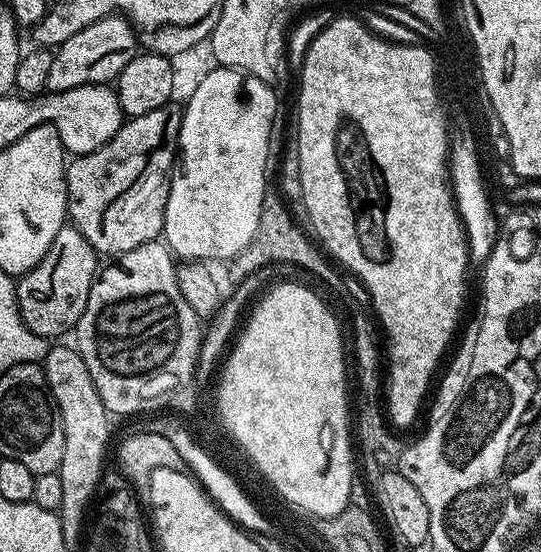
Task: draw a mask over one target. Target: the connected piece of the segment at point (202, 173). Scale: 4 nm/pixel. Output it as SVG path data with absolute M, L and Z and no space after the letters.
M218 66L216 71L207 73L199 89L195 89L195 93L184 104L181 135L177 139L179 170L169 183L163 232L164 242L174 256L191 261L229 261L240 256L246 250L244 247L249 247L253 242L267 188L265 166L269 163L269 130L273 127L277 99L273 96L272 86L256 82L255 91L250 95L245 91L245 82L247 79L242 72Z

